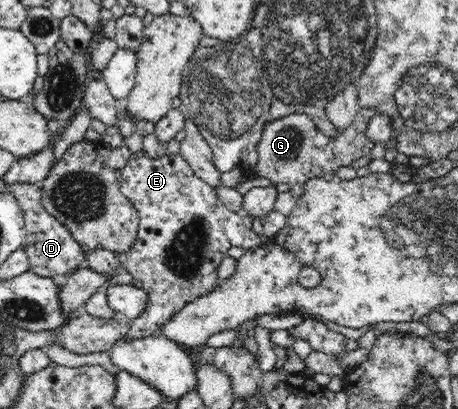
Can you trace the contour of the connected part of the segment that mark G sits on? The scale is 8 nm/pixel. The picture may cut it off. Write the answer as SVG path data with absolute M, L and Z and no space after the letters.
M360 108L353 124L345 130L339 130L338 137L331 140L315 127L313 120L305 113L288 115L269 120L260 132L256 143L258 154L254 174L257 178L267 178L272 185L289 184L290 192L297 201L303 198L305 184L317 176L337 175L339 168L350 166L361 156L369 155L374 144L364 135L368 122L377 114L372 108Z

